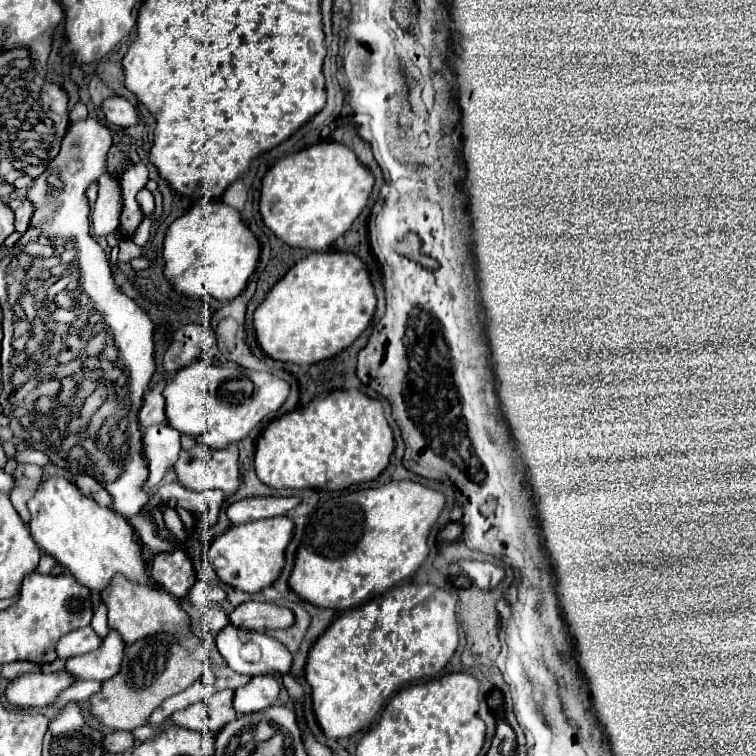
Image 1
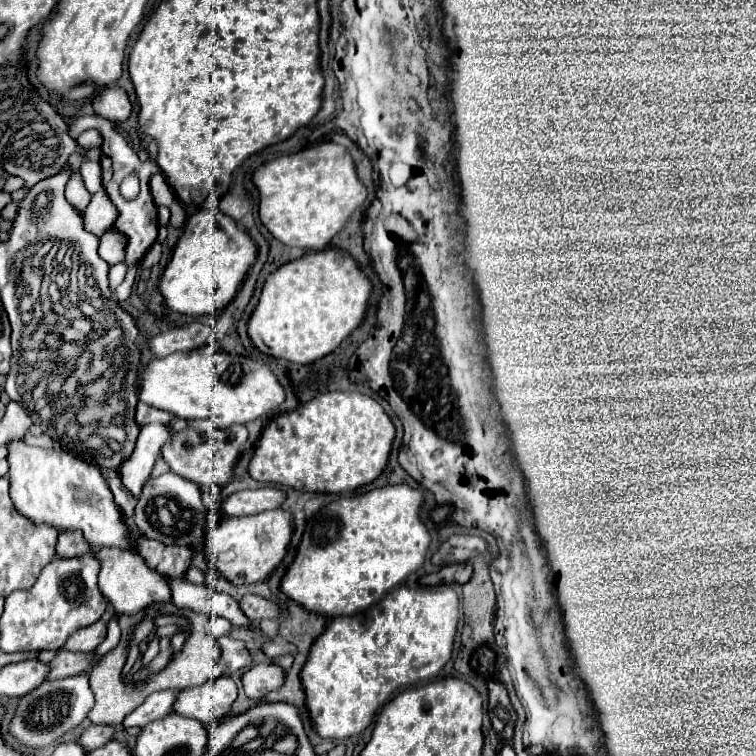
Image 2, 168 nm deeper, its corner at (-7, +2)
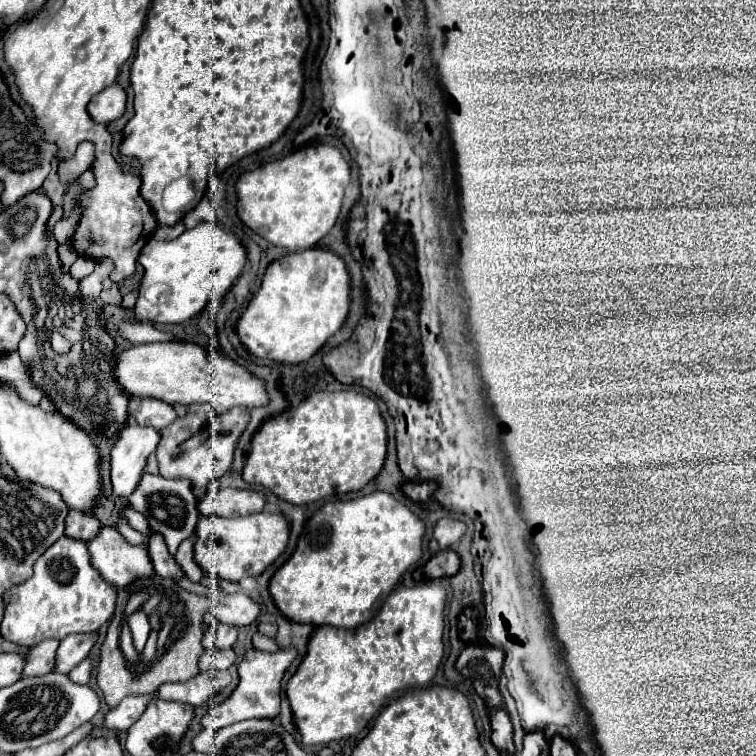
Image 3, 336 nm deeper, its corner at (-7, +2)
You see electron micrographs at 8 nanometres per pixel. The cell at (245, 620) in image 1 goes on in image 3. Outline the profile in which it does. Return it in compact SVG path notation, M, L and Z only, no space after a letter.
M233 593L233 595L221 595L213 607L213 613L221 623L245 627L259 619L261 605L245 593Z

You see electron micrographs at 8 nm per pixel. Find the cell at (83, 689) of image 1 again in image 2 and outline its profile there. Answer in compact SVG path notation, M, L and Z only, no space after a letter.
M75 675L67 679L45 681L31 693L23 695L15 707L15 715L9 723L9 733L23 745L31 749L43 749L61 739L67 731L83 723L89 709L95 705L93 693L89 689L89 679Z

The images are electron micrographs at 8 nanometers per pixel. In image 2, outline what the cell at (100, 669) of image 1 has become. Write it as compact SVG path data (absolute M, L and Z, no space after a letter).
M59 649L57 655L49 661L47 679L63 679L71 675L79 675L83 669L91 667L91 653L71 653L67 649Z

